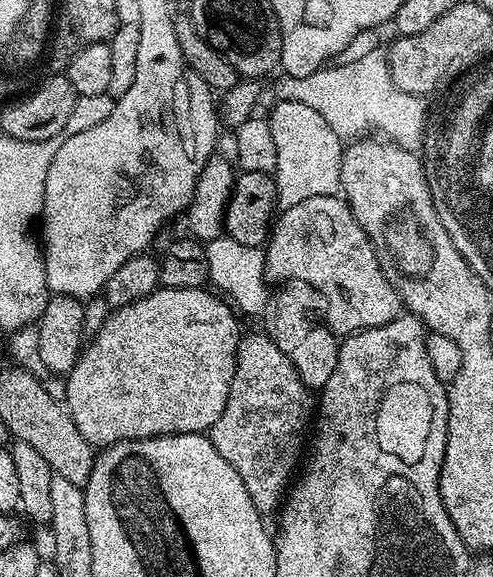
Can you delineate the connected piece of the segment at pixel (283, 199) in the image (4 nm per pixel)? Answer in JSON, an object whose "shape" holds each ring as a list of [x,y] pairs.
{"shape":[[[281,100],[273,105],[268,121],[276,145],[276,164],[272,173],[276,184],[277,205],[281,209],[304,202],[307,198],[339,193],[342,139],[317,110],[300,102]]]}

